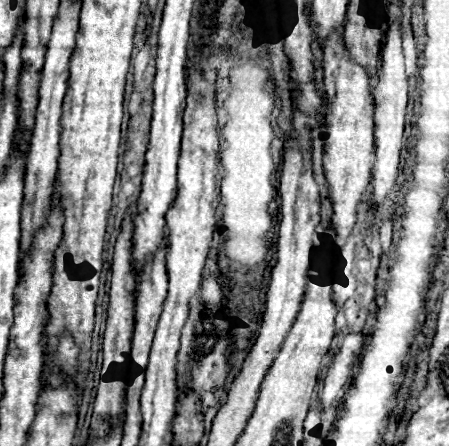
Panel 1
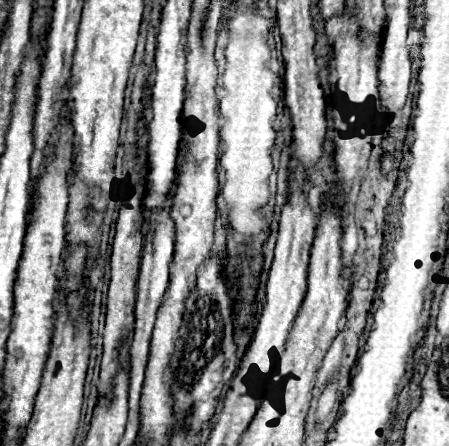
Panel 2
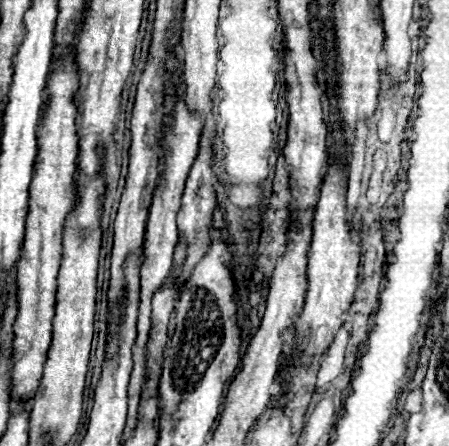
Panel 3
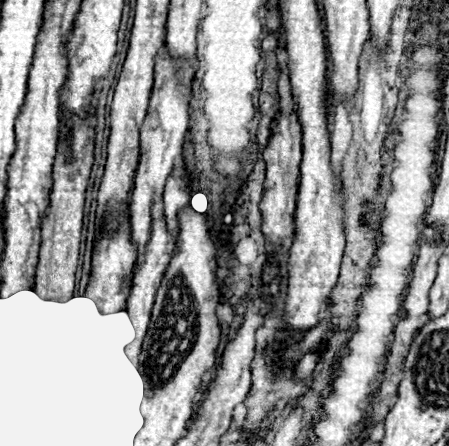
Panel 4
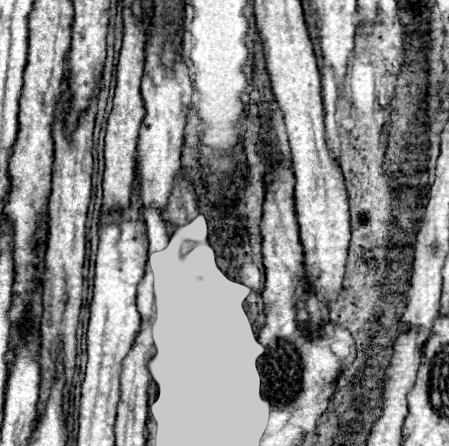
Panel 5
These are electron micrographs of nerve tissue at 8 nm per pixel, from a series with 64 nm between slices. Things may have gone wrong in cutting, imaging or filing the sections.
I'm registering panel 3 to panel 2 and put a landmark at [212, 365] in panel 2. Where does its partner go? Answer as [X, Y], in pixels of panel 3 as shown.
[212, 365]

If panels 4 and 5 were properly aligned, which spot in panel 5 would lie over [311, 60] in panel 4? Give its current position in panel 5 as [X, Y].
[301, 79]

